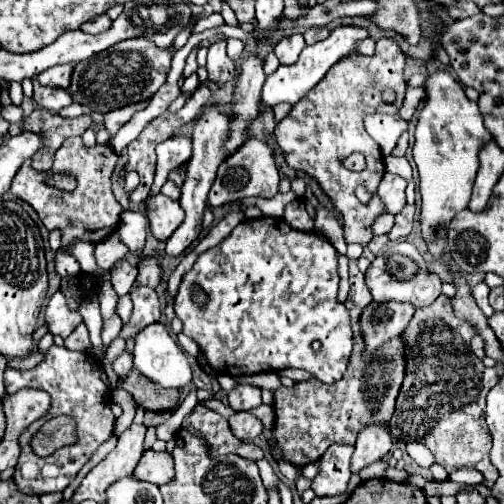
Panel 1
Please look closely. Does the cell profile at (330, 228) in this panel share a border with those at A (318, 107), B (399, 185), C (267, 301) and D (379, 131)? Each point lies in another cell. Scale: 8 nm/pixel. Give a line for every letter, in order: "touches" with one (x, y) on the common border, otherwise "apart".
A: touches (343, 233)
B: apart
C: touches (328, 240)
D: apart

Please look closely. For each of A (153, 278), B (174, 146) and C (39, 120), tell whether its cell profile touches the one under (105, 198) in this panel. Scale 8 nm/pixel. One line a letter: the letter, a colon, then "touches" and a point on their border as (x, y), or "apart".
A: apart
B: apart
C: touches (67, 138)

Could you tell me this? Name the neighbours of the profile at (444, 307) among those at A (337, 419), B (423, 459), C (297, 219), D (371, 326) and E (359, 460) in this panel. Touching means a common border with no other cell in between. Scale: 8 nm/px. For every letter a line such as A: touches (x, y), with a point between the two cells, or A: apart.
A: touches (403, 379)
B: touches (426, 448)
C: apart
D: touches (409, 322)
E: touches (389, 431)

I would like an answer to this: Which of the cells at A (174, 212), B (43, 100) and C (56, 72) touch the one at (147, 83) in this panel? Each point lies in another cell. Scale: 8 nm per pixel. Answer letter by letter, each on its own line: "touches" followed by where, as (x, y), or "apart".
A: apart
B: touches (70, 94)
C: touches (71, 76)

